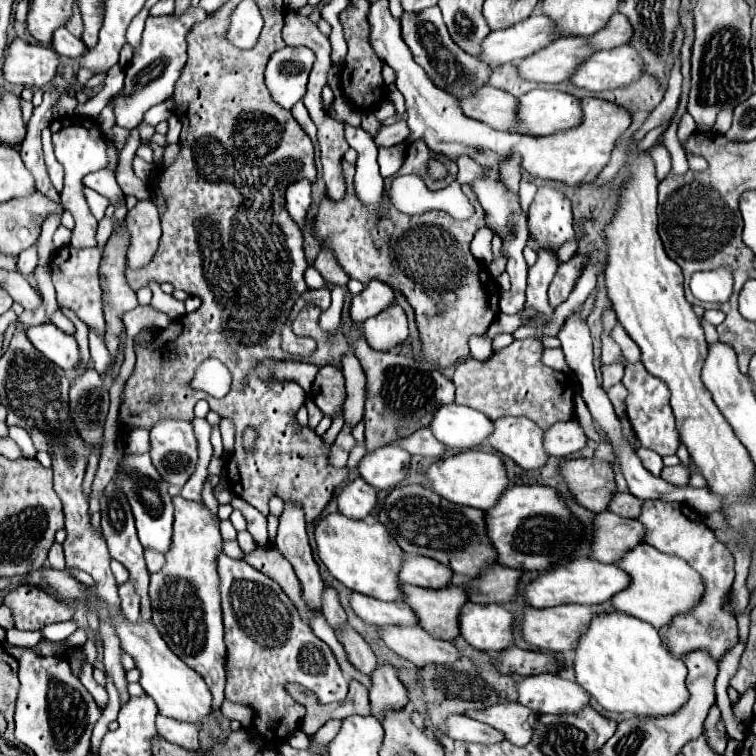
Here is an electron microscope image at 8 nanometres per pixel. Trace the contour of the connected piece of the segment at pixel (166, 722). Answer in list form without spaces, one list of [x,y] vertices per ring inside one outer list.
[[[158,715],[156,717],[156,729],[170,743],[176,743],[176,745],[186,747],[186,749],[198,749],[200,725],[192,725],[186,721],[172,721],[164,715]]]

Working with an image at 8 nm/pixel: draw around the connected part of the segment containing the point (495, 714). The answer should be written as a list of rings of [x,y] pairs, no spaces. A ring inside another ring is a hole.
[[[496,703],[488,709],[468,711],[464,715],[488,723],[496,731],[504,733],[504,737],[512,745],[526,745],[532,737],[532,729],[538,719],[538,713],[526,709],[520,703]]]

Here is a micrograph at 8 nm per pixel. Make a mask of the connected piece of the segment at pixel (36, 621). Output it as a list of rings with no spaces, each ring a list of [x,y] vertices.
[[[22,585],[10,591],[4,597],[4,605],[12,609],[16,627],[28,631],[42,629],[48,623],[66,621],[66,615],[74,615],[72,607],[60,603],[52,595],[30,585]]]

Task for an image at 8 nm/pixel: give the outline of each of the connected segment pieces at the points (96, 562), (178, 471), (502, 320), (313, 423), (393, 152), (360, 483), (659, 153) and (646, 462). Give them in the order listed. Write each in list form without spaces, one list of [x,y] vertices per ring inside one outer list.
[[[54,489],[58,493],[58,497],[64,503],[64,515],[66,515],[66,531],[68,537],[62,543],[64,545],[64,555],[66,555],[66,569],[78,569],[78,571],[86,571],[94,577],[96,581],[96,593],[112,607],[112,613],[116,611],[116,607],[120,607],[120,597],[118,597],[118,587],[116,587],[116,579],[110,571],[110,553],[106,547],[106,541],[102,537],[102,533],[98,529],[92,527],[90,523],[90,511],[88,511],[88,497],[84,495],[82,489]]]
[[[164,417],[150,431],[150,457],[158,473],[172,485],[184,485],[194,473],[198,443],[190,421]]]
[[[498,315],[496,321],[490,325],[490,329],[486,331],[486,335],[490,339],[494,339],[498,333],[514,333],[518,327],[522,325],[522,317],[520,315]]]
[[[308,399],[305,403],[305,406],[308,410],[308,416],[309,416],[308,427],[310,427],[312,431],[314,431],[314,429],[318,427],[318,423],[320,422],[320,419],[322,419],[324,415],[320,411],[320,409],[315,405],[312,399]]]
[[[398,143],[390,149],[380,149],[378,165],[380,165],[382,177],[394,177],[398,173],[400,165],[404,163],[404,155],[406,155],[406,143]]]
[[[358,477],[338,493],[336,503],[342,515],[350,519],[366,519],[376,505],[376,489]]]
[[[656,143],[654,147],[650,147],[650,155],[656,161],[656,173],[658,173],[658,179],[662,181],[668,175],[670,165],[672,165],[670,163],[670,153],[668,153],[668,149],[662,143]]]
[[[640,447],[638,451],[636,451],[636,455],[640,457],[640,461],[642,461],[642,465],[654,475],[654,477],[660,477],[660,471],[662,471],[662,457],[658,455],[658,453],[654,453],[654,451],[648,451],[648,449],[644,449],[644,447]]]

